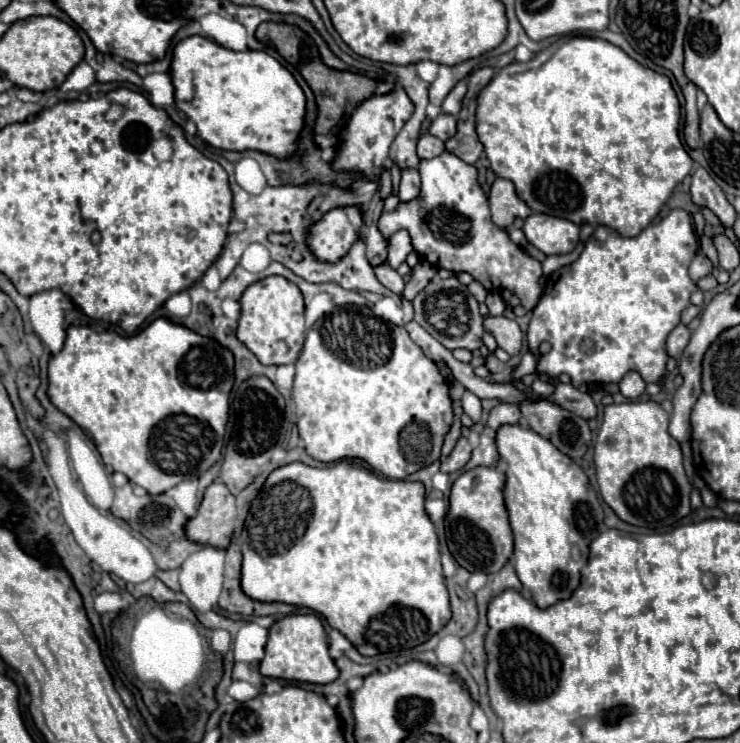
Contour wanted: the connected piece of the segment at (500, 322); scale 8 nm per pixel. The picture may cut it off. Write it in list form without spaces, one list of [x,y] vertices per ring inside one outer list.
[[[488,315],[484,319],[484,331],[490,333],[498,347],[504,349],[508,355],[516,355],[520,351],[520,345],[522,345],[522,331],[518,327],[518,323],[510,317],[494,317],[494,315]]]

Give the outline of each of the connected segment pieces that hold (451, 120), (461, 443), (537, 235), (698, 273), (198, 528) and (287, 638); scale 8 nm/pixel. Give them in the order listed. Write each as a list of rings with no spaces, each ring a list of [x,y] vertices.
[[[440,113],[440,115],[432,121],[432,125],[430,125],[428,131],[430,131],[434,137],[446,141],[448,137],[452,137],[452,135],[456,133],[456,117],[454,117],[454,115]]]
[[[462,435],[462,437],[458,439],[458,443],[456,443],[454,451],[448,455],[448,459],[446,459],[446,461],[442,461],[440,471],[442,471],[442,473],[454,473],[454,471],[462,469],[462,467],[468,463],[470,453],[472,453],[472,447],[470,447],[468,439]]]
[[[530,215],[522,227],[528,243],[540,249],[546,255],[554,253],[570,253],[580,235],[580,227],[572,221],[552,217],[552,215]]]
[[[696,253],[696,257],[692,259],[692,263],[690,263],[690,277],[692,277],[692,281],[698,281],[700,277],[706,277],[706,275],[710,275],[712,273],[712,263],[710,263],[710,259],[704,255],[704,253]]]
[[[214,481],[202,497],[198,513],[184,523],[184,533],[190,541],[226,549],[236,521],[236,503],[232,493],[220,481]]]
[[[288,615],[278,619],[270,627],[266,655],[260,663],[260,673],[264,677],[302,681],[302,683],[332,683],[338,677],[334,659],[328,655],[328,641],[322,621],[314,615]]]

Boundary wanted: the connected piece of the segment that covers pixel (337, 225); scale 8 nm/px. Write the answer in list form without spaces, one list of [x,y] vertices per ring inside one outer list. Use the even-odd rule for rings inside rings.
[[[334,207],[308,225],[304,243],[318,261],[336,263],[346,257],[350,247],[360,239],[362,229],[364,213],[360,207]]]

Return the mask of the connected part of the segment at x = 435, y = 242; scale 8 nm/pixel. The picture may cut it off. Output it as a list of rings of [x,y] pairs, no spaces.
[[[444,151],[434,159],[422,159],[418,169],[422,175],[420,195],[412,201],[398,203],[394,211],[384,211],[380,215],[376,225],[382,237],[390,239],[396,231],[406,229],[410,233],[412,247],[422,261],[454,273],[468,271],[484,285],[486,291],[492,293],[508,289],[518,295],[526,311],[534,309],[544,291],[540,283],[542,265],[526,255],[516,243],[512,243],[504,229],[492,223],[488,199],[476,181],[476,167]]]

